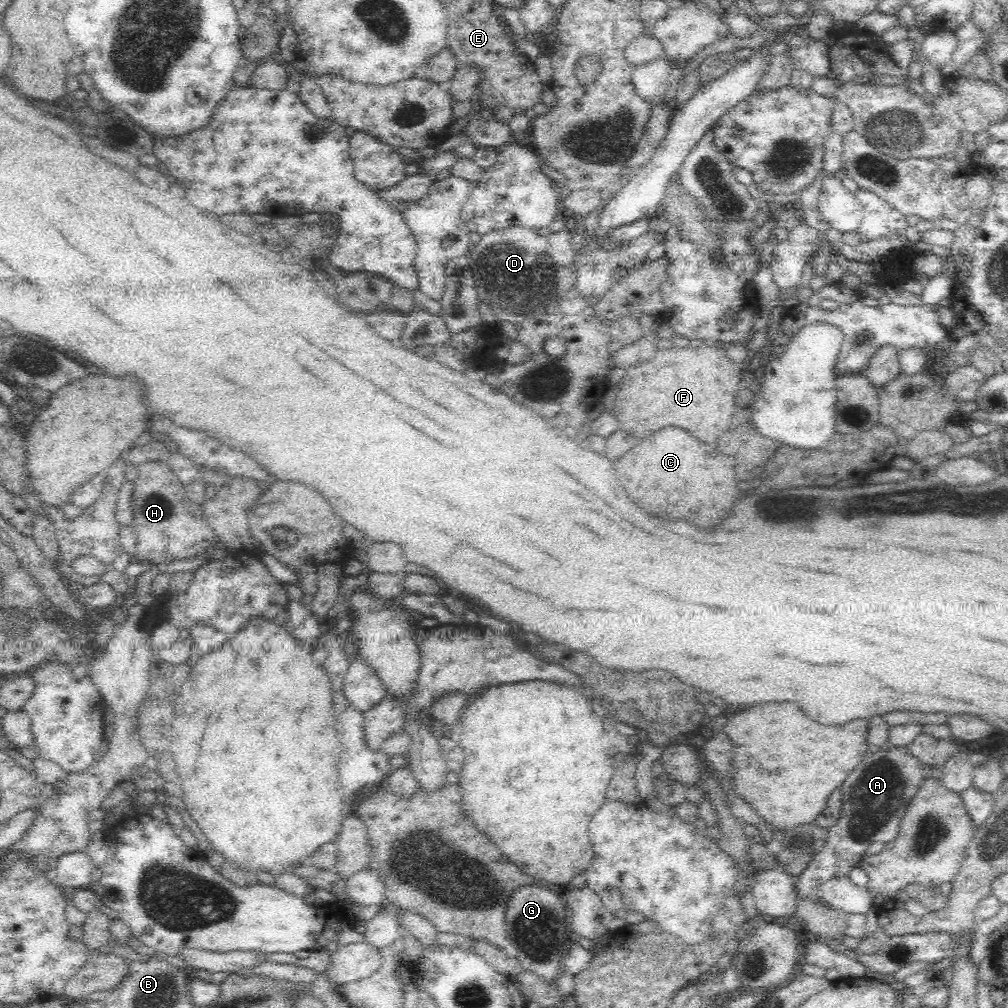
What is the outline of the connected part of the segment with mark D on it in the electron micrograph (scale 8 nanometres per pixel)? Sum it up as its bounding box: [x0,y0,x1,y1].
[467,226,574,325]

